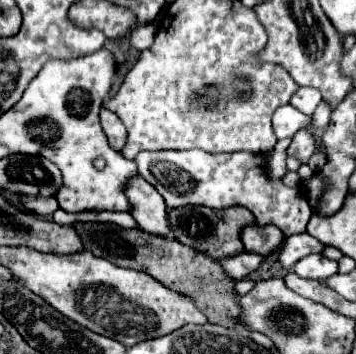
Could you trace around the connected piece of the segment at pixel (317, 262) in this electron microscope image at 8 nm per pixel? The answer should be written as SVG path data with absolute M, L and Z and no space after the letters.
M309 255L307 259L301 259L299 263L295 263L293 271L303 279L325 281L337 273L337 261L331 261L325 255Z

